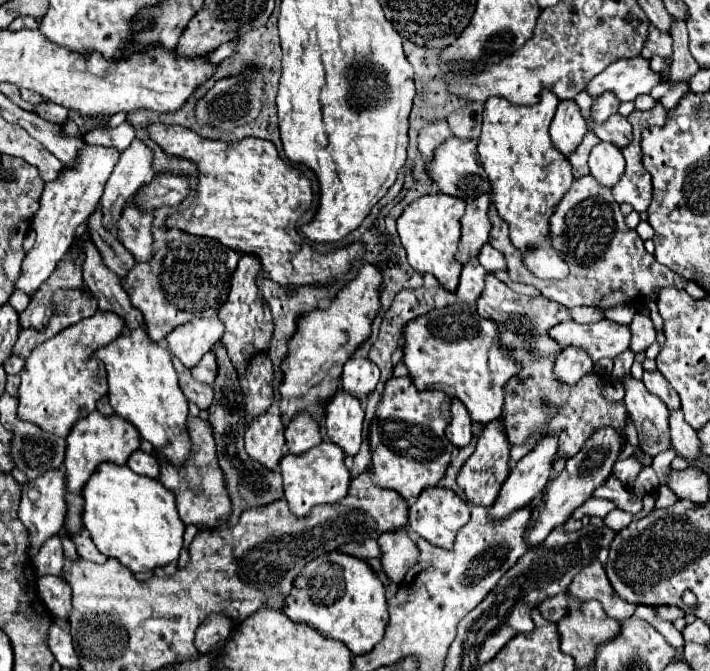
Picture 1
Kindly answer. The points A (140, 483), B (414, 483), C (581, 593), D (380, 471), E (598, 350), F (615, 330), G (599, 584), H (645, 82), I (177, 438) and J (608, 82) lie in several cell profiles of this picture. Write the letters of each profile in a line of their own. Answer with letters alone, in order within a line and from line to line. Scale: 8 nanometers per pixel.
A
B D
C G
E F
H J
I

